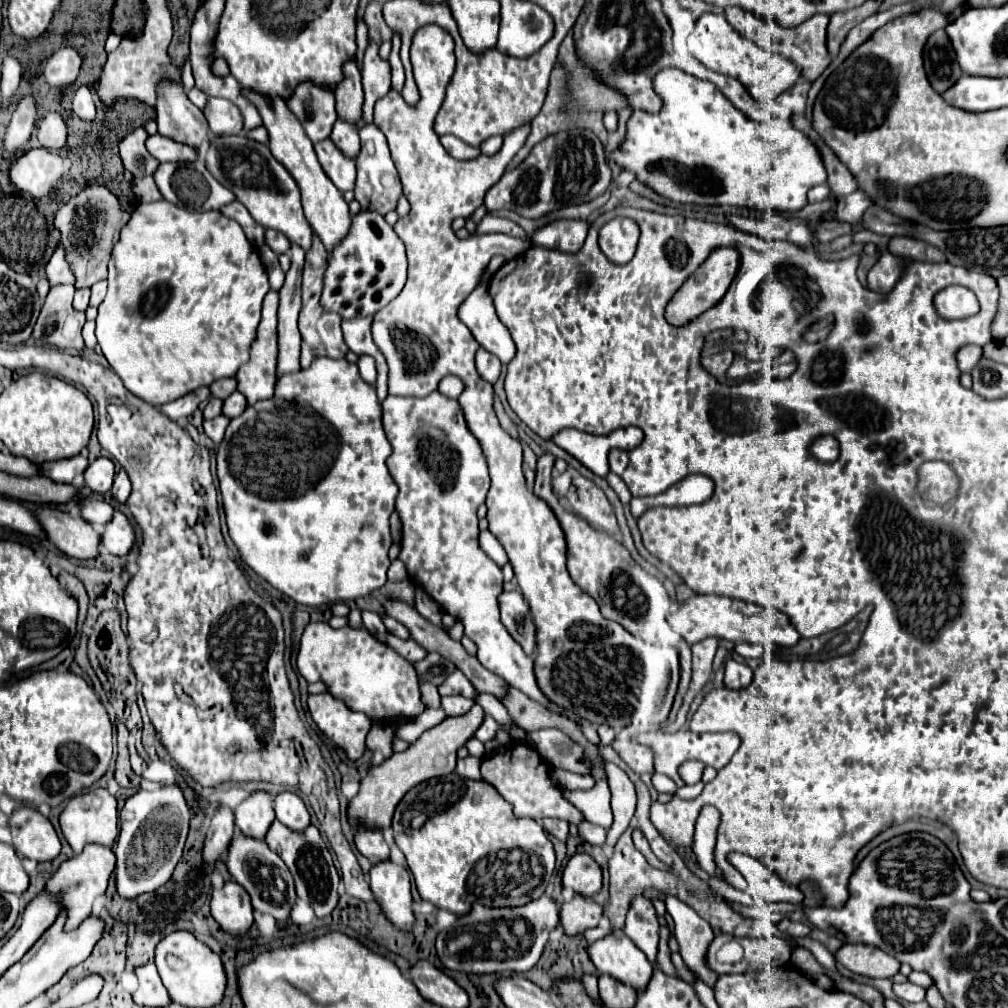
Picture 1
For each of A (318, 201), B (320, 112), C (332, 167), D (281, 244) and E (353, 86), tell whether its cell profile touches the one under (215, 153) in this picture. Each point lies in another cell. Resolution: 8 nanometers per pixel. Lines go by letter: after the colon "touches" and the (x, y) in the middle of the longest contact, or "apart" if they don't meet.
A: touches (297, 186)
B: apart
C: apart
D: touches (280, 232)
E: apart

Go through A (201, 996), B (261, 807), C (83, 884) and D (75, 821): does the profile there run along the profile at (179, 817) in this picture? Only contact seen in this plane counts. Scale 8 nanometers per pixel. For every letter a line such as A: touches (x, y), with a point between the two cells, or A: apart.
A: apart
B: apart
C: touches (115, 858)
D: touches (118, 828)

